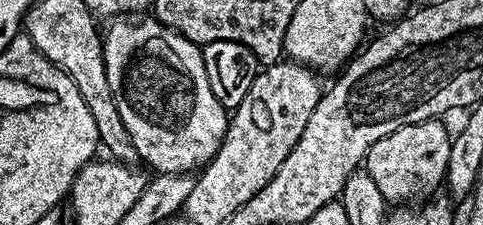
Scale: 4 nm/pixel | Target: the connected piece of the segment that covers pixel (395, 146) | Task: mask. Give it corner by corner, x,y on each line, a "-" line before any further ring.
434,119
408,125
379,139
379,143
370,147
363,168
371,175
371,179
375,179
386,202
417,203
432,198
438,192
436,189
442,188
451,155
451,133
445,130
443,122
444,120

